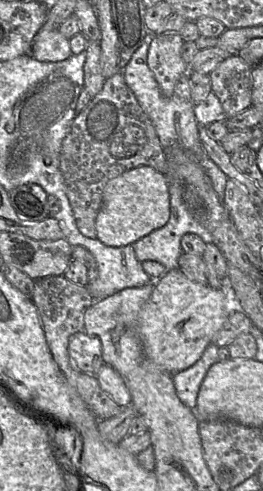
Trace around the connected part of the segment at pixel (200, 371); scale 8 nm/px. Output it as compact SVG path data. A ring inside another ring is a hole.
M209 344L194 365L172 376L178 398L192 410L196 408L198 393L207 371L219 361L218 349L219 346Z

